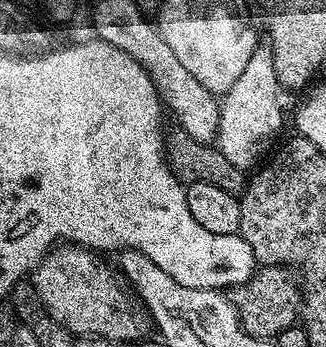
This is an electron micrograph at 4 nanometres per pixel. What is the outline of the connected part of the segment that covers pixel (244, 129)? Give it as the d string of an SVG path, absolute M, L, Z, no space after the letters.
M261 42L253 51L247 67L244 67L244 72L240 78L236 79L236 83L223 94L220 101L220 119L218 136L216 138L216 147L221 153L236 167L240 167L244 171L249 169L256 159L267 149L270 142L282 127L284 115L282 113L282 88L276 75L274 50L269 45L269 42Z

